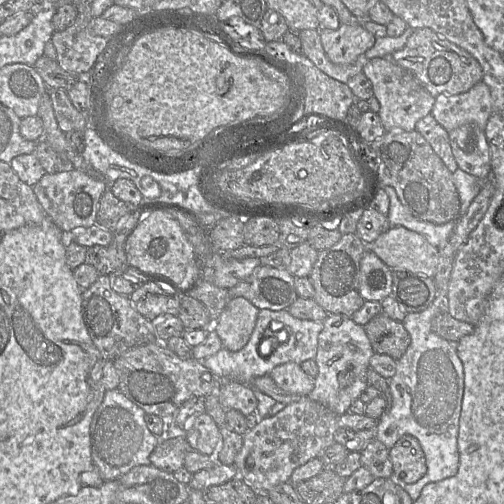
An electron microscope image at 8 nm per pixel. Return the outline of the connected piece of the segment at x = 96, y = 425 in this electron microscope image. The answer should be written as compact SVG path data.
M116 389L106 390L104 399L95 412L91 423L92 461L105 481L118 480L135 466L150 465L150 455L159 444L159 437L150 432L145 423L145 412Z

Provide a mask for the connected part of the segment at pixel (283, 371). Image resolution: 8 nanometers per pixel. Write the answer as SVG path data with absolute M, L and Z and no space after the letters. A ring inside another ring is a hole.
M296 363L278 365L269 376L282 390L297 396L307 397L314 388L314 379Z

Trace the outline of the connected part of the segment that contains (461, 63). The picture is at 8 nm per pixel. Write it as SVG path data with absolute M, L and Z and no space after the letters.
M430 28L415 29L405 46L391 55L391 60L411 73L433 97L465 93L483 77L479 62L471 54Z

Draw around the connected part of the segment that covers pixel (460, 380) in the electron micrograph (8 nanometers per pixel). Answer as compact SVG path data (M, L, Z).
M437 290L433 303L424 311L406 315L403 326L410 335L411 343L406 353L396 361L396 373L389 379L391 391L391 407L378 420L375 435L387 449L391 449L404 435L415 437L425 454L427 472L415 483L401 483L402 488L415 501L425 485L437 482L457 474L459 468L459 451L457 438L459 432L459 418L464 395L464 368L457 355L457 343L447 341L432 331L432 320L439 314L448 313L448 290Z

